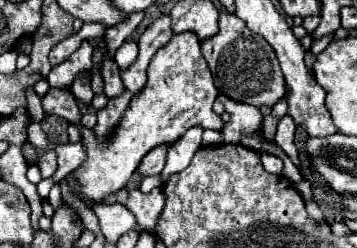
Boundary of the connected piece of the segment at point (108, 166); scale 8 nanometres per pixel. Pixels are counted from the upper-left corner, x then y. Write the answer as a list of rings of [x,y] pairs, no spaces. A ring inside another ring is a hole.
[[[192,32],[176,34],[154,54],[148,66],[146,88],[132,98],[120,126],[116,128],[118,132],[112,136],[110,142],[98,144],[92,130],[80,128],[82,142],[88,148],[88,160],[78,170],[68,174],[70,186],[74,188],[74,192],[76,188],[82,188],[86,202],[102,202],[106,194],[126,186],[142,158],[152,148],[176,142],[192,126],[222,130],[224,120],[216,112],[212,112],[216,96],[218,90],[214,86],[212,72],[200,52],[200,38]]]

